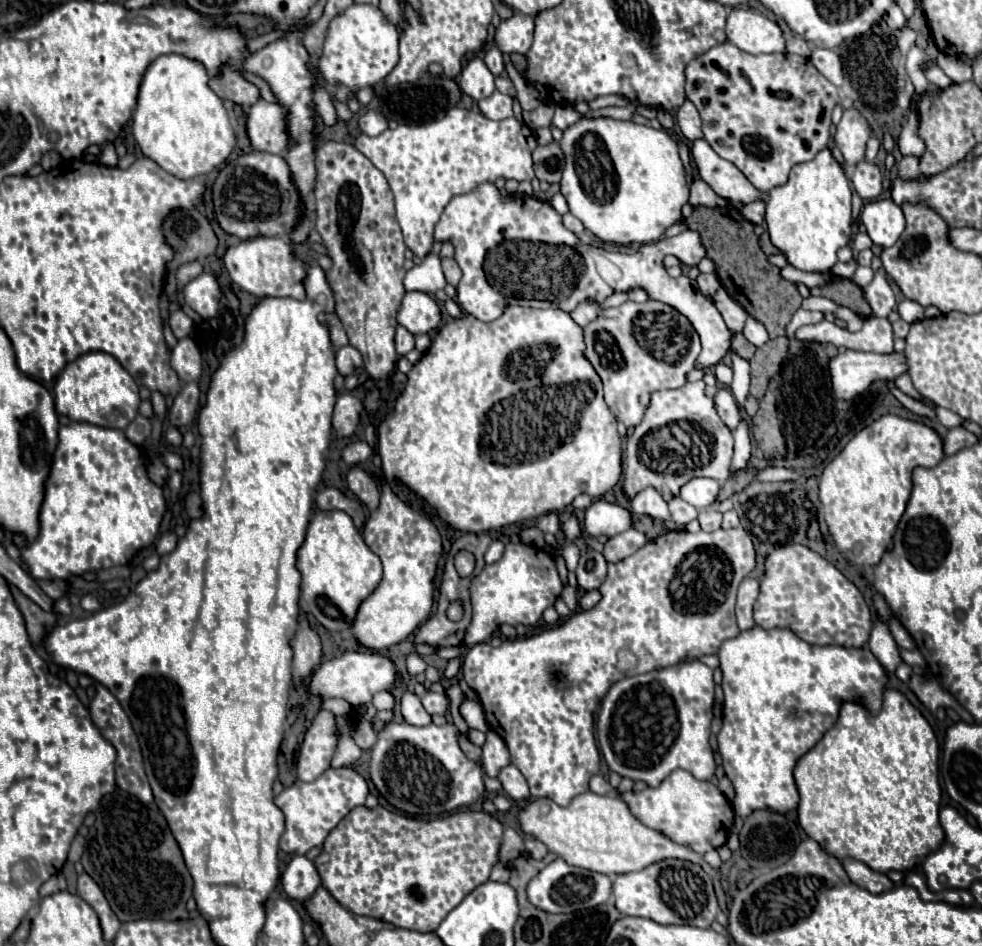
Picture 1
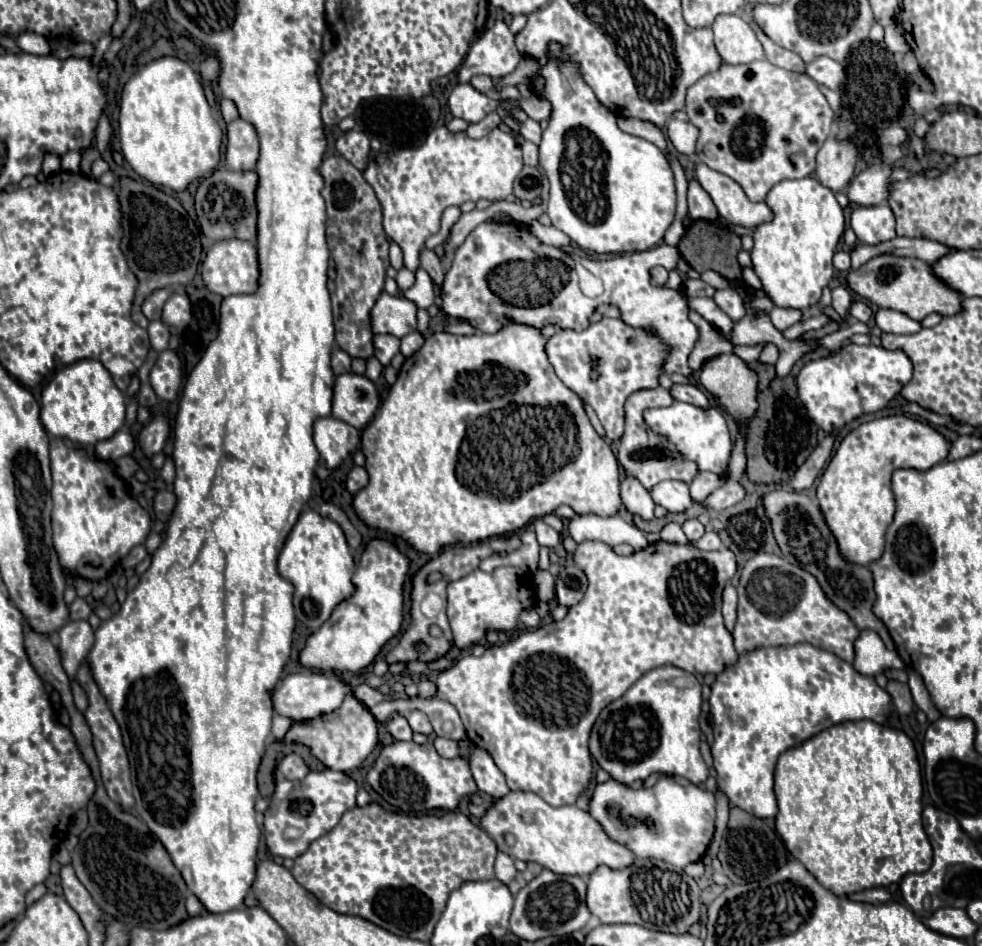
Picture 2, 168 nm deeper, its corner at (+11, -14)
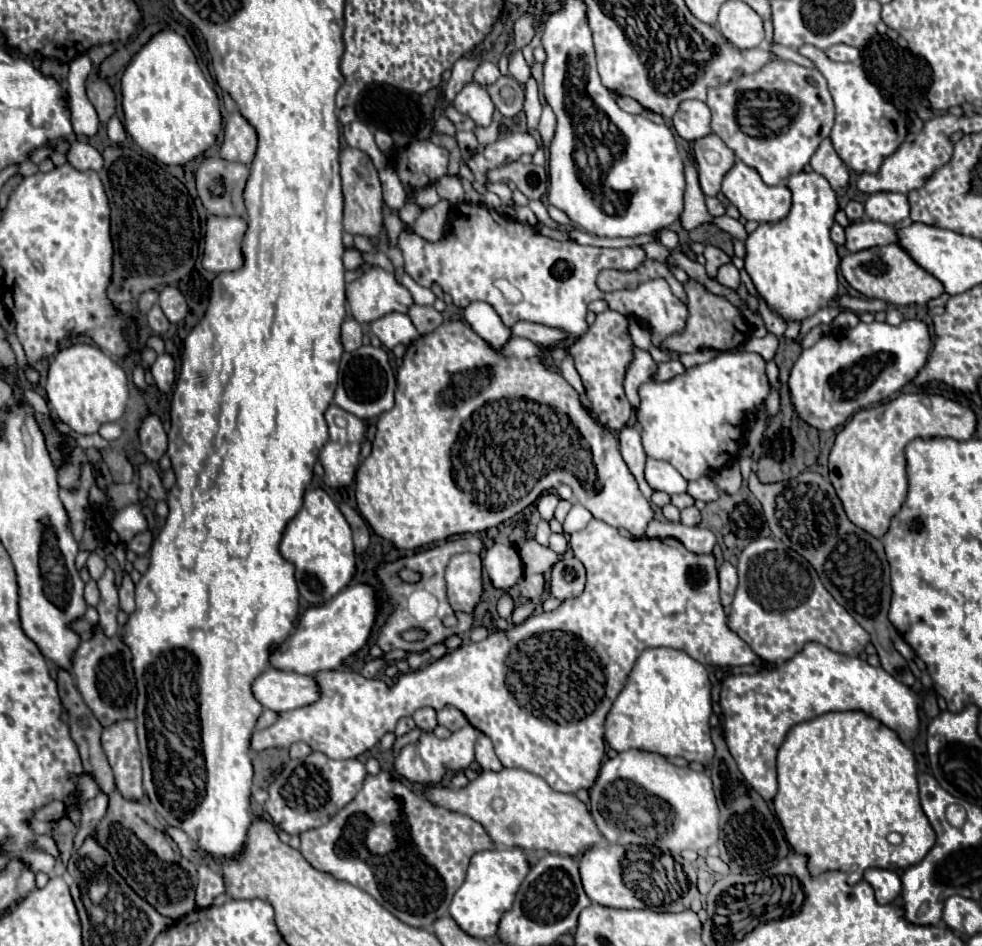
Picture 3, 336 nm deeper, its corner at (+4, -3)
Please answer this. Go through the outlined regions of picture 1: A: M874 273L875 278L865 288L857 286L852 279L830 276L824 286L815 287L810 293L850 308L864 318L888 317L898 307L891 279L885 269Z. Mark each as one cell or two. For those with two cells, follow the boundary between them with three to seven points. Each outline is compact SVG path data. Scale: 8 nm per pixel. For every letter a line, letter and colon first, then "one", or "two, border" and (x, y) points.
A: two, border (862, 288), (864, 298), (874, 316)

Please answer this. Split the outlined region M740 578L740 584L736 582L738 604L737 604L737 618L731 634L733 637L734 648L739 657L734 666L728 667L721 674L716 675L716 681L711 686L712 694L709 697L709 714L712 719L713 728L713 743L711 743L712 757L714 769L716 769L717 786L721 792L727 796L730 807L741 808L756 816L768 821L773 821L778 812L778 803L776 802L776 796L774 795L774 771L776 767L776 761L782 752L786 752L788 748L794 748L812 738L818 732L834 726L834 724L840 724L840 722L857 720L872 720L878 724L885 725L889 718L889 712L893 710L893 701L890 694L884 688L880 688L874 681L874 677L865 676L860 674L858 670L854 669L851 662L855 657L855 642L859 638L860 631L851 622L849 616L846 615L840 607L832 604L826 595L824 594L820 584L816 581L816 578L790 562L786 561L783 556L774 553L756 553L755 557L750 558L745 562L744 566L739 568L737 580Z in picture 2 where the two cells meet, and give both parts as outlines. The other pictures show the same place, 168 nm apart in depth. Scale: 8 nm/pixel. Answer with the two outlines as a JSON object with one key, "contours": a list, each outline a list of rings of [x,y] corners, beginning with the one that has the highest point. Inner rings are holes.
{"contours":[[[[756,553],[755,557],[745,562],[739,568],[736,582],[738,604],[737,618],[731,634],[734,648],[738,655],[743,655],[759,648],[792,646],[798,643],[810,643],[817,648],[835,653],[844,662],[851,663],[855,657],[855,642],[859,638],[860,631],[851,622],[840,607],[832,604],[824,594],[816,578],[790,562],[783,556],[774,553]]],[[[798,643],[793,644],[792,646],[783,646],[783,647],[768,647],[768,648],[759,648],[748,652],[743,655],[739,655],[736,664],[734,666],[728,667],[727,670],[724,670],[721,674],[716,675],[716,681],[711,686],[712,694],[709,697],[709,714],[712,719],[712,728],[713,728],[713,743],[711,743],[712,757],[714,769],[716,769],[717,777],[717,786],[721,792],[727,796],[730,807],[741,808],[756,816],[757,818],[762,818],[768,821],[773,821],[778,812],[778,803],[776,802],[776,796],[774,795],[774,771],[776,767],[776,761],[782,752],[786,752],[788,748],[794,748],[812,738],[818,732],[834,726],[834,724],[840,724],[840,722],[853,721],[857,720],[872,720],[878,724],[885,725],[889,718],[889,712],[893,710],[893,701],[890,697],[890,694],[884,688],[880,688],[878,684],[874,681],[874,677],[865,676],[860,674],[858,670],[854,669],[849,662],[844,662],[841,658],[831,653],[831,651],[826,651],[825,649],[817,648],[812,646],[810,643]]]]}

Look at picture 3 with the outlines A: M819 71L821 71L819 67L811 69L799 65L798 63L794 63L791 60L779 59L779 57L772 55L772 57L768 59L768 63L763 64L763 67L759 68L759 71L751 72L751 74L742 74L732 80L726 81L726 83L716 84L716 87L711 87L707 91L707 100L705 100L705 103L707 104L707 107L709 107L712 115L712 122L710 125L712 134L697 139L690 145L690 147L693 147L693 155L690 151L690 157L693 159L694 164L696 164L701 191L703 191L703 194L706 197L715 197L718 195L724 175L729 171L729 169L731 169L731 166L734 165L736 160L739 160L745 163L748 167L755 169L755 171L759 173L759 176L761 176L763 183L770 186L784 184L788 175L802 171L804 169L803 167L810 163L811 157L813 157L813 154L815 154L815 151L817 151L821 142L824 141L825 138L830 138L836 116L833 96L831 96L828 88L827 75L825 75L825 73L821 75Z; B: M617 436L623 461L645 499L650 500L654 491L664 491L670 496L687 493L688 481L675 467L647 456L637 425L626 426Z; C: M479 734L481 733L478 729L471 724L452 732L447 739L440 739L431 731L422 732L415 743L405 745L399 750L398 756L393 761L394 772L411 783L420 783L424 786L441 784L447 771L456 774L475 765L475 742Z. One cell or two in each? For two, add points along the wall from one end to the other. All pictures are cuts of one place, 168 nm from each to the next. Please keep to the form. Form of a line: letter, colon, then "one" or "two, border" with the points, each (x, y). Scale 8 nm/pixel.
A: two, border (711, 134), (714, 134), (734, 154), (736, 159)
B: two, border (648, 457), (645, 460), (643, 473), (646, 482), (654, 490)
C: one

